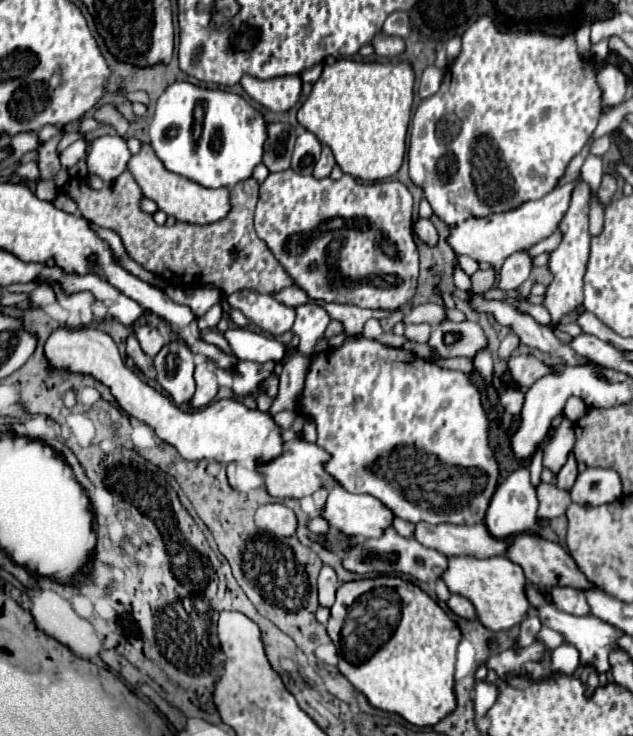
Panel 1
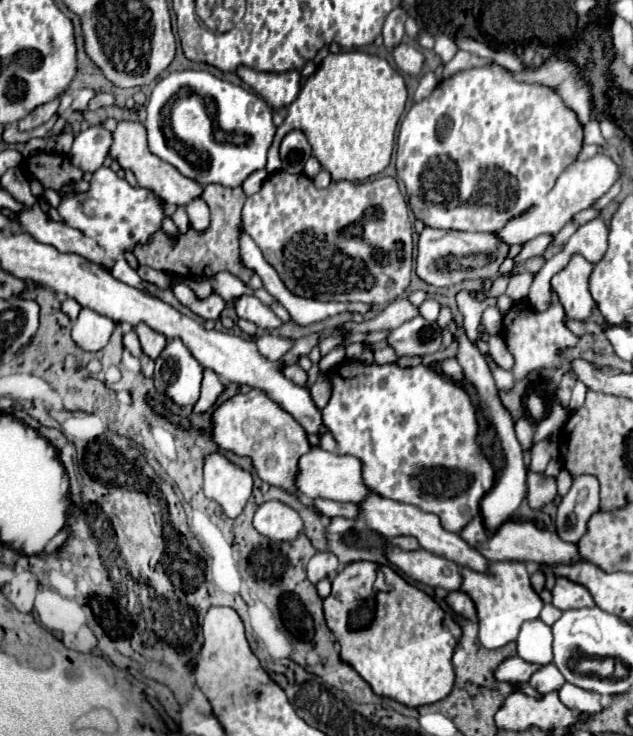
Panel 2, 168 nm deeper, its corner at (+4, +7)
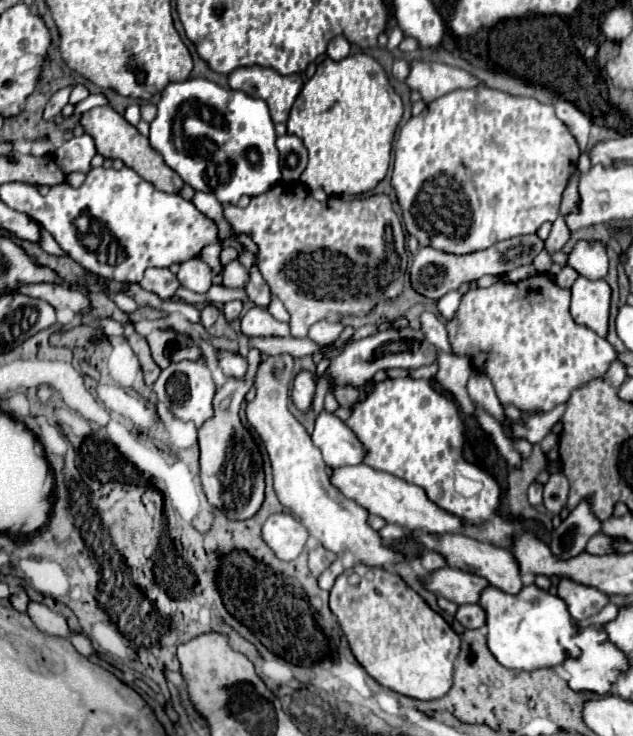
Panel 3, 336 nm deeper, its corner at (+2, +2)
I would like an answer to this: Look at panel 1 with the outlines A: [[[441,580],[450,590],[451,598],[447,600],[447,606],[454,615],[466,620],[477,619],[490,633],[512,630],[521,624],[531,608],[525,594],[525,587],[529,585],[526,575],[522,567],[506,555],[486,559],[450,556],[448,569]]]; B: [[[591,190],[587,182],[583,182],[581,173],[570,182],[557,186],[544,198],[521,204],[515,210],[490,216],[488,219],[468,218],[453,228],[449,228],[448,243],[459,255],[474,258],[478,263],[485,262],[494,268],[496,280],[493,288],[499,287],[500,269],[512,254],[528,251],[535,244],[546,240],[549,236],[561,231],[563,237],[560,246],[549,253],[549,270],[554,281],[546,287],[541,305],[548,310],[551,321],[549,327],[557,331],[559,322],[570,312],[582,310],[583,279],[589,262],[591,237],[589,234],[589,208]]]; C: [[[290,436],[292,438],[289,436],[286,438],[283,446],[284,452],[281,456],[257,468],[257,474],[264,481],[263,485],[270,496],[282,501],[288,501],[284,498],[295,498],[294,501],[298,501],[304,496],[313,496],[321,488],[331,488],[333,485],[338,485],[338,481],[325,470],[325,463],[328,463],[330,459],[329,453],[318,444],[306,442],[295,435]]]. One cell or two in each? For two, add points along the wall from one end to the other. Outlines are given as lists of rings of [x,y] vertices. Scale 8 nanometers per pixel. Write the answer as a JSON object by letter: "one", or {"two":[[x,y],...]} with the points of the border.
{"A":{"two":[[451,595],[453,593],[463,595],[472,604],[477,618]]},"B":{"two":[[582,182],[571,193],[569,205],[558,225],[559,230]]},"C":"one"}

